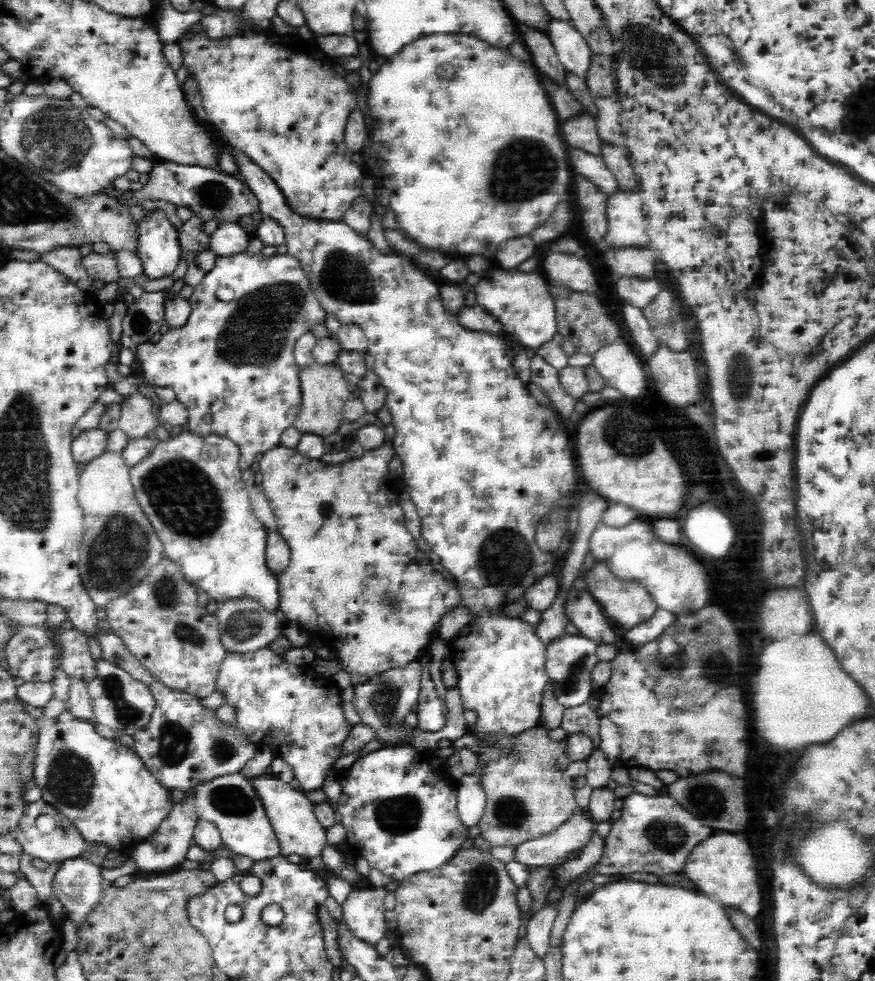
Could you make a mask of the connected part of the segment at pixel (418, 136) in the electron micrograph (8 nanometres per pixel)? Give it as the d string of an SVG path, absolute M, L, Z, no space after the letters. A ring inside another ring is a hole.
M434 34L434 36L420 38L420 40L416 40L416 42L408 44L408 46L404 46L404 50L400 50L400 52L398 52L398 54L394 54L392 58L388 58L388 62L386 62L384 66L379 66L376 76L373 75L372 80L368 83L367 104L367 108L370 109L370 116L372 117L373 124L370 158L371 163L372 158L374 158L374 164L371 165L380 166L382 186L384 186L386 190L390 190L390 192L392 192L392 196L390 196L390 210L394 212L398 224L402 226L400 229L405 230L405 232L411 236L417 244L424 244L425 246L447 254L452 258L482 255L486 258L486 260L493 261L495 259L498 244L502 244L502 242L510 239L526 236L526 234L530 234L530 232L532 232L535 228L538 228L538 226L542 226L542 224L546 222L546 218L554 212L554 209L558 206L558 204L560 204L560 202L564 202L564 198L568 198L568 194L572 190L573 177L570 178L570 176L572 176L574 172L571 168L571 164L569 163L566 143L564 143L565 139L562 140L562 138L560 138L560 132L558 132L558 124L561 124L561 122L558 122L558 118L556 118L556 114L554 114L554 110L552 110L552 104L550 104L548 94L546 94L546 90L544 90L543 83L541 82L540 72L532 62L514 58L514 56L510 56L509 51L506 52L506 49L490 46L490 44L482 42L482 40L472 38L472 36L466 36L466 34ZM504 144L506 144L506 146L508 146L508 144L512 144L512 146L510 146L510 150L506 150L506 152L504 152L504 150L502 150L502 146L504 146Z

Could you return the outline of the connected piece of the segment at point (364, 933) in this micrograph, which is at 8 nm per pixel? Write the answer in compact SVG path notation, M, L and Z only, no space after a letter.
M364 888L350 890L343 908L343 920L350 932L359 940L368 942L376 947L376 944L385 938L386 919L384 912L384 897L386 889Z

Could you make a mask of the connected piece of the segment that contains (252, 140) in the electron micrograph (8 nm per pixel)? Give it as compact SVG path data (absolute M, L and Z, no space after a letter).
M186 31L177 40L176 44L182 51L182 59L184 67L189 74L196 79L198 83L200 94L202 97L202 106L204 112L208 113L209 121L217 128L222 137L232 145L232 148L238 149L244 153L248 158L255 162L268 176L274 179L274 182L280 187L284 198L287 199L288 206L295 210L296 214L302 214L304 218L323 219L324 221L340 221L344 219L346 210L350 208L352 201L362 194L365 176L362 173L362 168L358 163L356 155L348 148L344 142L345 127L350 117L350 112L356 110L356 93L350 88L346 79L338 77L334 71L334 58L326 56L321 50L314 46L315 40L304 40L296 38L294 42L286 42L277 36L274 32L265 31L255 33L254 31L246 31L232 35L231 37L224 37L221 39L210 39L210 37L202 33L191 34Z

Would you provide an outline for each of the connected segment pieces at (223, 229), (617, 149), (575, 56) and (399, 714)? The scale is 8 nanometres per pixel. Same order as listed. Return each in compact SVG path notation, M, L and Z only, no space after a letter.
M224 222L212 234L209 234L209 250L217 257L230 254L242 254L254 233L244 230L238 222Z
M602 142L601 156L608 170L617 180L620 191L638 191L639 180L632 170L626 150L621 146L610 146Z
M551 18L546 34L567 72L586 77L592 52L580 31L568 21Z
M414 661L400 668L390 668L380 675L376 674L374 678L370 678L364 684L356 684L352 703L360 715L361 723L373 730L377 741L384 743L382 747L393 746L409 736L410 727L404 725L404 718L417 704L420 689L421 664L419 661Z

